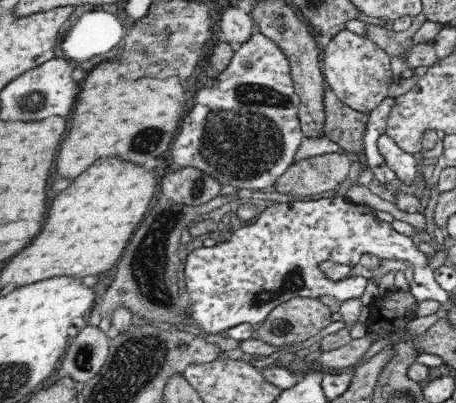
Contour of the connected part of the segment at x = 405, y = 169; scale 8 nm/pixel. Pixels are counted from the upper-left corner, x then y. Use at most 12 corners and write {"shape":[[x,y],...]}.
{"shape":[[386,133],[377,149],[387,167],[405,184],[416,184],[422,165]]}

